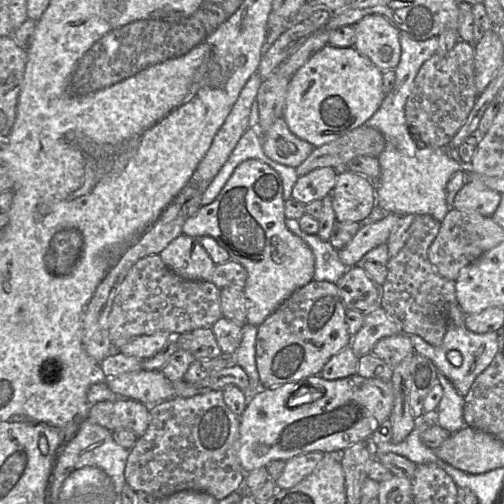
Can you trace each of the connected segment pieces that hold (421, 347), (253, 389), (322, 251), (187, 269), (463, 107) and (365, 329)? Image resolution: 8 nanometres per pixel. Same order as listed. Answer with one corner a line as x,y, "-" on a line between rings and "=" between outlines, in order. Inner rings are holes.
449,326
441,346
432,346
419,335
409,335
414,347
414,352
430,359
438,371
448,378
462,397
465,397
472,387
476,378
491,364
499,351
498,335
496,332
477,334
470,331
466,326
-
450,350
457,350
463,357
460,367
453,366
447,353
=
246,322
242,326
241,343
233,356
231,356
232,364
240,366
249,378
249,386
244,391
248,399
261,389
255,358
257,332
258,327
=
286,218
285,224
293,234
300,237
311,249
315,258
313,280
336,284
349,269
341,262
338,251
329,241
323,241
317,235
310,235
302,231
297,219
=
183,233
159,256
174,274
185,280
210,281
216,266
198,239
=
458,40
445,55
435,53
421,65
405,104
408,127
415,128
427,146
449,147
478,95
474,81
474,44
=
378,305
365,313
364,324
352,338
350,347
360,357
371,353
374,345
382,338
403,334
399,326

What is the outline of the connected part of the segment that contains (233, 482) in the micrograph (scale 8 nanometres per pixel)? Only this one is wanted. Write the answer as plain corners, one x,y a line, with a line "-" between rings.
212,390
189,398
172,398
148,406
150,423
130,450
125,480
130,487
152,495
155,500
183,490
202,491
222,500
239,489
247,474
238,459
239,417
225,404
222,390

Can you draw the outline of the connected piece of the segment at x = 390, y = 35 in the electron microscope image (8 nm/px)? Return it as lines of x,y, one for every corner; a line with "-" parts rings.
378,14
363,17
353,27
356,37
353,47
381,71
394,70
399,63
401,55
398,28
384,16

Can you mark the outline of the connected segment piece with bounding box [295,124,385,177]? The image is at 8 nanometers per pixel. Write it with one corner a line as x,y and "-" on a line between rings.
363,124
329,143
314,147
310,155
295,168
296,173
300,177
322,167
342,170
356,156
377,158
384,147
383,134

